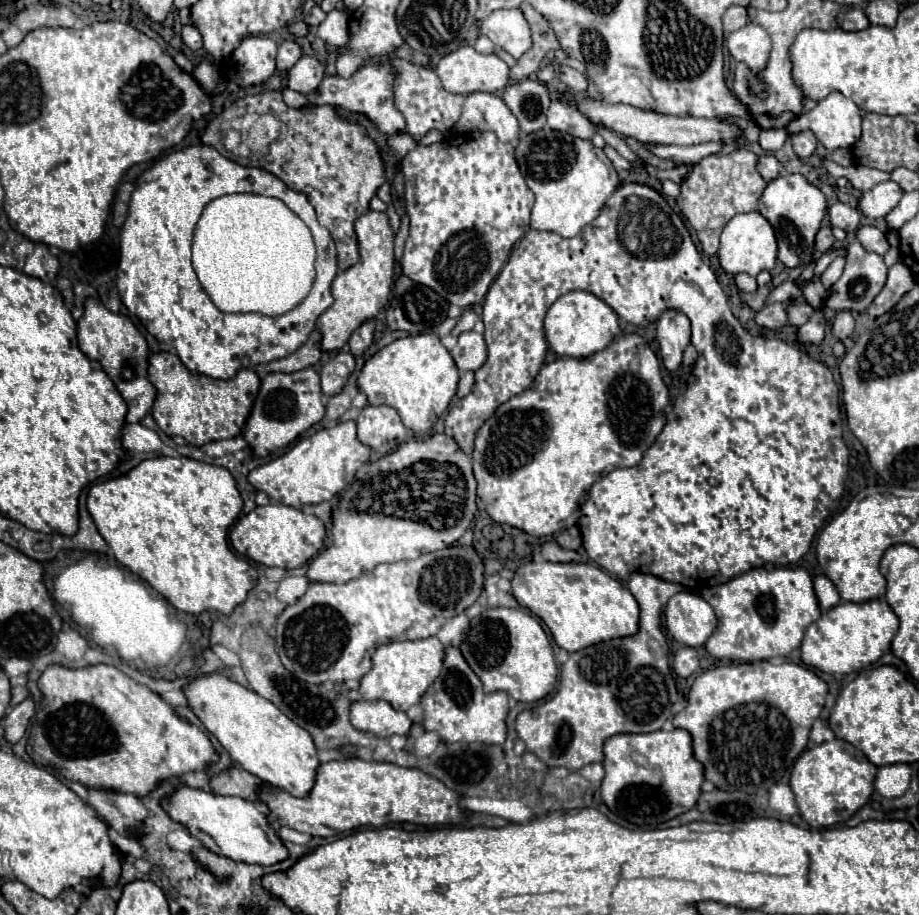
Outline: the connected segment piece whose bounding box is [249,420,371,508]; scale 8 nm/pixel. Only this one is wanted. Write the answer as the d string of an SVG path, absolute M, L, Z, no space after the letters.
M341 422L329 430L319 430L313 436L301 438L287 454L249 472L249 482L265 492L271 500L301 508L335 498L355 476L363 462L371 456L371 448L357 440L355 422Z

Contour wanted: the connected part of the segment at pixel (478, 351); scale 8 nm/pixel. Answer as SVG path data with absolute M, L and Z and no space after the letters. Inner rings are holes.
M475 330L463 332L459 336L457 346L451 350L451 356L453 356L459 372L467 372L467 370L475 372L477 368L481 368L487 358L483 334L477 334Z

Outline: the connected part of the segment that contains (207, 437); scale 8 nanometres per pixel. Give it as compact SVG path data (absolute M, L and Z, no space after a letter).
M169 352L151 354L147 374L149 382L157 388L157 398L151 408L157 426L167 436L183 436L193 446L239 436L259 390L259 376L249 368L239 370L235 378L215 380L187 370L181 360Z

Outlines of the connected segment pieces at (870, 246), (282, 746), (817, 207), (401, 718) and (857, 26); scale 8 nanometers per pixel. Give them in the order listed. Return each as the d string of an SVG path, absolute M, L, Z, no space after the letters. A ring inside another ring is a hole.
M859 226L855 232L855 238L863 244L863 248L867 248L869 252L875 252L879 256L883 256L889 250L887 238L875 226Z
M221 672L199 674L183 686L187 706L201 724L221 742L233 762L263 782L287 790L293 796L307 796L315 782L319 758L307 730L289 720L273 702L227 678Z
M781 174L765 186L763 196L759 198L759 212L775 230L775 238L779 246L777 258L785 266L793 268L799 264L813 262L815 234L827 212L827 200L819 188L809 184L801 174Z
M385 700L377 702L353 702L351 704L351 724L363 732L371 732L381 738L389 738L393 734L407 736L411 730L411 720L405 712L393 710Z
M851 8L847 14L845 14L845 20L841 24L843 30L863 30L869 26L869 20L867 16L863 14L861 8Z

